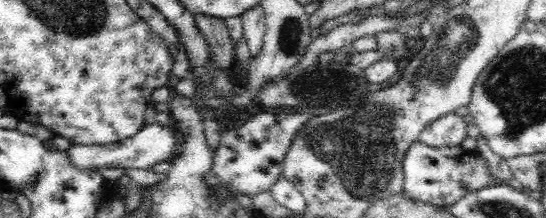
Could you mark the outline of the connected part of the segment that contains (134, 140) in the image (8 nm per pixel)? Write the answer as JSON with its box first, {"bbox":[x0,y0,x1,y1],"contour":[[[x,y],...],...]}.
{"bbox":[63,122,179,170],"contour":[[[151,122],[151,125],[144,127],[134,134],[131,138],[117,142],[111,145],[85,145],[72,143],[63,151],[67,154],[68,161],[73,166],[81,170],[102,170],[104,168],[143,168],[149,169],[149,166],[157,164],[157,162],[170,161],[175,152],[179,148],[179,140],[172,126],[161,126],[156,122]]]}

